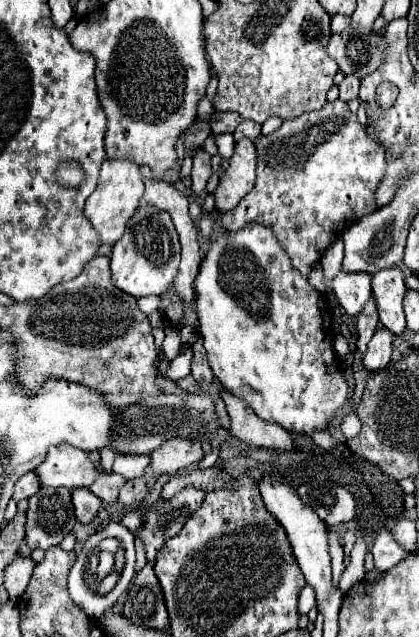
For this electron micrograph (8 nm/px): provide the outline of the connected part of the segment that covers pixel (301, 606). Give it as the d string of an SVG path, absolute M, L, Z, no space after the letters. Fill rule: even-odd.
M306 584L300 592L300 598L298 598L298 616L306 616L310 612L310 608L316 604L314 600L314 590Z

